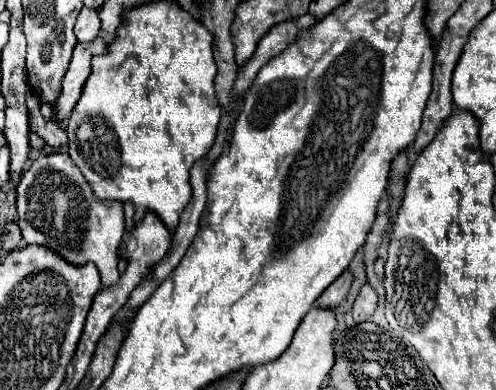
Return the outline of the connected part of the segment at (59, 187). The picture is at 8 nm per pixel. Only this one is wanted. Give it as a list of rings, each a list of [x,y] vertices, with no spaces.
[[[51,152],[33,160],[17,184],[17,214],[27,244],[47,246],[71,264],[93,262],[101,274],[103,286],[117,282],[117,246],[125,232],[123,204],[97,198],[69,154]]]

